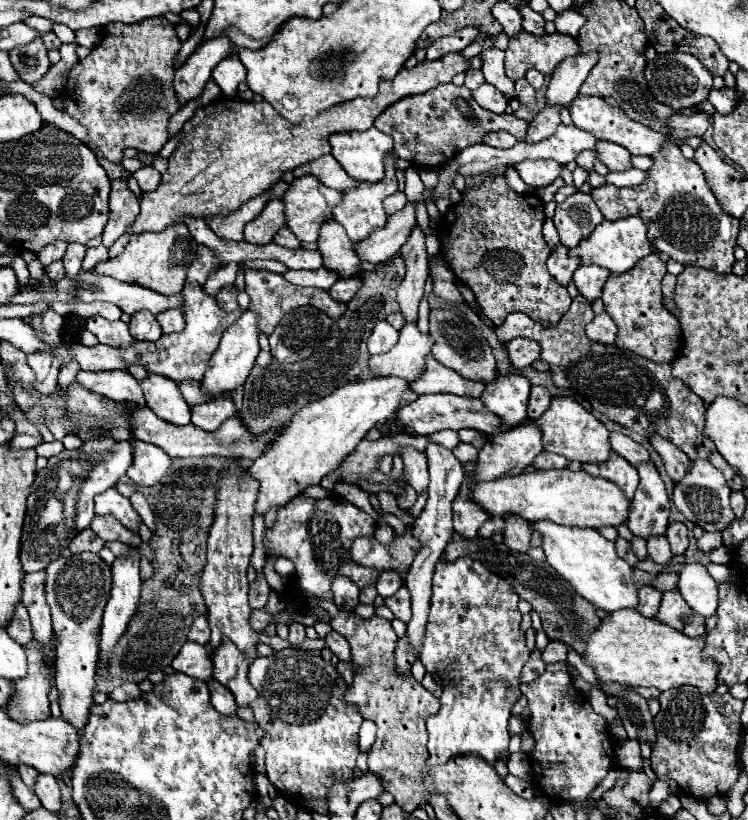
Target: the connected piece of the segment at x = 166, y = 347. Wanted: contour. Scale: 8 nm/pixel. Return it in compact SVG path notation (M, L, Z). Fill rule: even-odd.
M187 282L183 292L181 292L181 298L183 298L183 316L185 316L185 328L177 334L169 334L169 336L163 336L155 342L157 346L157 352L159 352L159 358L161 362L159 364L151 364L147 368L153 368L149 372L155 372L155 374L161 374L161 376L167 376L171 378L173 382L181 382L181 380L201 380L203 374L205 374L205 368L207 368L207 362L209 358L213 356L213 352L217 350L219 346L219 340L221 340L221 334L241 318L243 310L237 310L233 314L227 314L223 312L215 298L209 296L201 284L193 284L193 282Z

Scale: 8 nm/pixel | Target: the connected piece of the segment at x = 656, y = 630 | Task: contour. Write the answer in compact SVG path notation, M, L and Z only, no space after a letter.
M617 610L601 620L601 626L589 636L585 664L595 670L601 682L619 682L627 686L653 686L659 692L679 686L695 686L701 694L713 694L717 688L719 664L703 658L705 638L689 638L671 626L645 618L637 610Z

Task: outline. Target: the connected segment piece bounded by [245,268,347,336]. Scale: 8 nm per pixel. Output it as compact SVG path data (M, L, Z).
M255 268L245 270L245 292L247 292L249 298L251 298L249 310L253 310L253 312L257 314L259 330L265 332L267 336L275 330L275 326L279 324L279 320L281 320L287 312L291 312L293 308L297 308L297 306L301 306L301 304L315 306L317 310L325 312L325 314L327 314L329 318L333 318L333 320L337 320L339 316L343 316L345 310L347 310L347 304L333 300L325 290L293 286L293 284L289 284L281 274L275 274L275 272L269 272L269 270L255 270Z

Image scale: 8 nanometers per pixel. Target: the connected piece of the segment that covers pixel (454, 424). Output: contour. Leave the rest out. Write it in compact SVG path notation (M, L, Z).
M427 394L419 396L415 402L403 406L399 410L399 420L417 434L435 434L439 430L461 430L461 428L473 428L487 436L495 436L501 432L501 420L485 408L485 404L479 398L463 398L455 394Z

